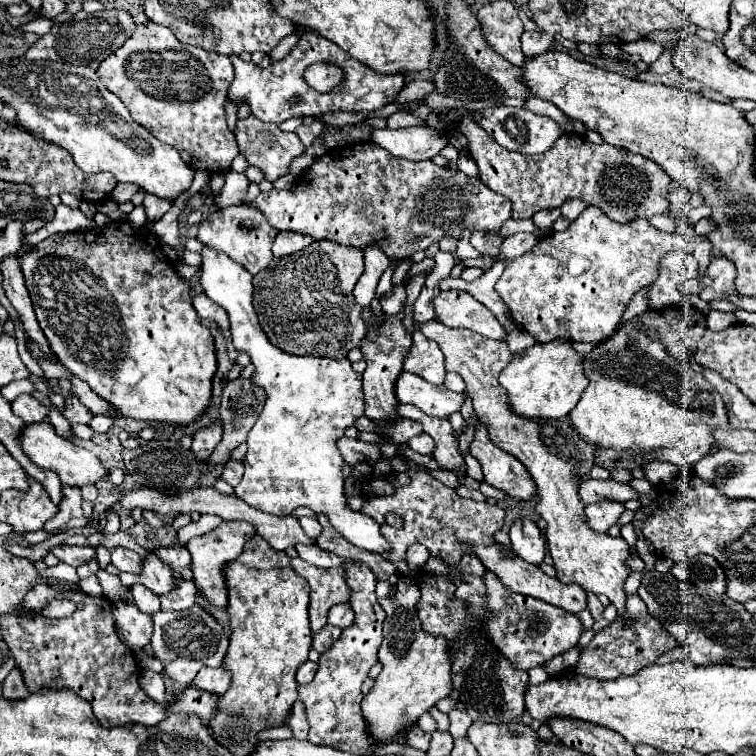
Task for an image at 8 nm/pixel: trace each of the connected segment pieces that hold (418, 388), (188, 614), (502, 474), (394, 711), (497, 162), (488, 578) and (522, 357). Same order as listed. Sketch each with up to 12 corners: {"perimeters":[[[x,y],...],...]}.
{"perimeters":[[[406,371],[396,381],[400,403],[430,417],[450,417],[464,393],[432,385]],[[200,605],[158,611],[152,649],[190,685],[220,667],[228,635]],[[486,425],[470,445],[488,485],[520,501],[536,495],[528,469],[488,441]],[[396,583],[366,733],[392,741],[452,691],[450,651],[422,633],[418,587]],[[458,129],[514,219],[578,197],[628,223],[668,211],[670,177],[626,149],[562,135],[538,157]],[[484,573],[486,639],[528,671],[578,643],[576,615]],[[570,339],[536,343],[500,373],[522,417],[562,419],[588,387]]]}

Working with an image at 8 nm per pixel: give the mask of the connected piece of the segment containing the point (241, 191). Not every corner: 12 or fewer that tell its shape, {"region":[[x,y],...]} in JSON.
{"region":[[236,171],[226,173],[218,207],[242,203],[250,181]]}

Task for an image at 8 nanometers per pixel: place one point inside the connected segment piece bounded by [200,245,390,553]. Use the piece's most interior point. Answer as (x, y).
(292, 460)

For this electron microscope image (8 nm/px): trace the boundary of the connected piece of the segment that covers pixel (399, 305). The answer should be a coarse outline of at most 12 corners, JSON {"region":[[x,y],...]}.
{"region":[[393,284],[393,294],[380,301],[383,313],[394,315],[404,308],[406,289]]}

